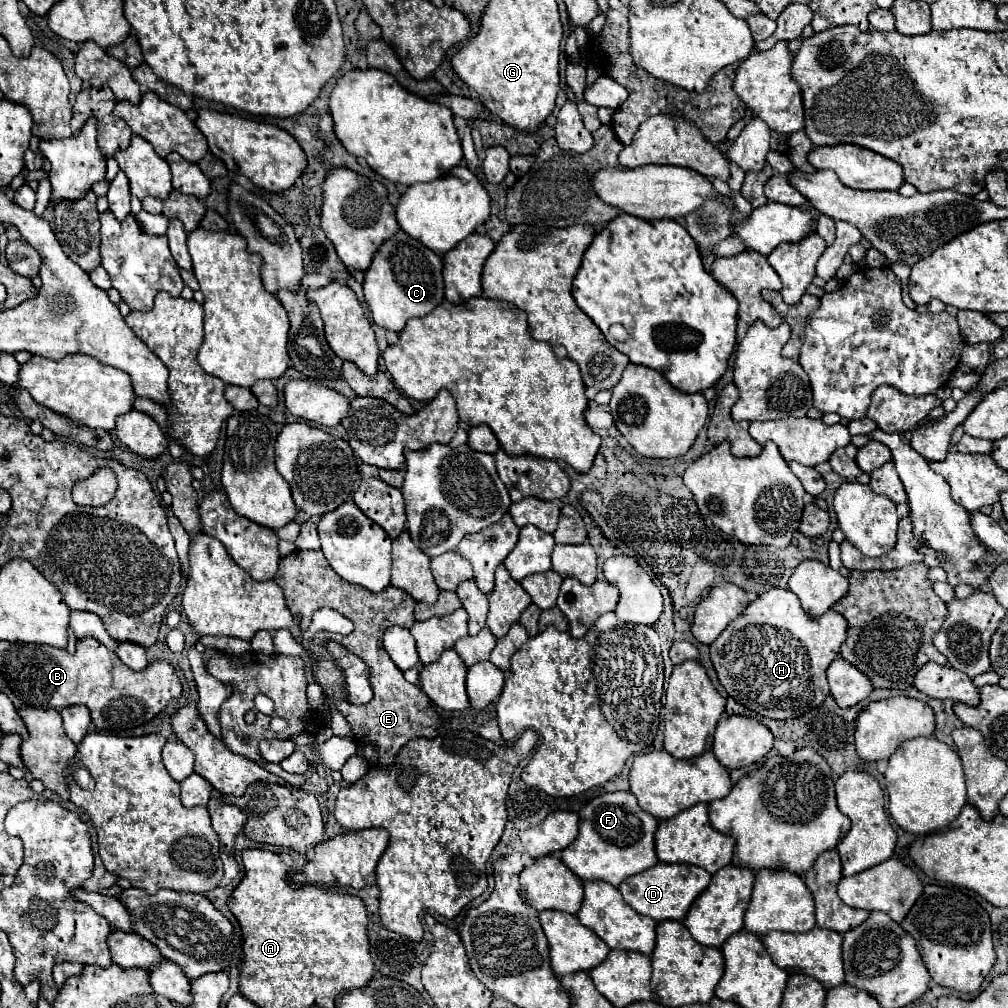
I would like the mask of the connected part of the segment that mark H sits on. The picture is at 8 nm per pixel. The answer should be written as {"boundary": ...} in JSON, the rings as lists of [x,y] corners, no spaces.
{"boundary":[[[770,589],[752,601],[740,617],[736,617],[710,645],[710,659],[718,673],[720,685],[740,705],[770,719],[792,719],[822,705],[830,693],[826,681],[828,665],[838,657],[840,645],[846,639],[848,623],[834,609],[820,617],[810,617],[798,603],[798,597],[790,589]]]}

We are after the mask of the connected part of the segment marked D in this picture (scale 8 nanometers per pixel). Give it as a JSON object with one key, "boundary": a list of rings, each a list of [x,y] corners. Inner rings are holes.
{"boundary":[[[658,863],[656,867],[652,867],[648,871],[632,875],[628,881],[620,883],[618,889],[620,889],[624,901],[640,915],[652,917],[654,921],[666,921],[666,919],[684,921],[692,901],[700,895],[700,891],[704,891],[708,887],[710,881],[712,881],[712,875],[708,871],[704,871],[702,867]]]}

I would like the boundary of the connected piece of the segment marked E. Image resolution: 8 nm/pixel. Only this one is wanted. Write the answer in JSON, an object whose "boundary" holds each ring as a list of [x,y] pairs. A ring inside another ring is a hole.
{"boundary":[[[294,551],[286,557],[282,557],[280,559],[280,571],[276,575],[276,583],[284,591],[290,613],[292,615],[302,615],[300,629],[306,629],[310,625],[312,613],[322,609],[322,607],[336,609],[338,613],[346,615],[354,623],[354,633],[350,633],[348,637],[346,635],[324,633],[324,635],[318,635],[314,641],[306,643],[306,649],[310,651],[310,657],[316,655],[320,659],[320,663],[314,663],[316,681],[322,685],[322,689],[328,697],[334,697],[338,711],[352,725],[354,739],[358,743],[370,743],[370,745],[378,747],[378,751],[380,751],[378,765],[380,767],[390,765],[394,761],[396,753],[408,741],[412,741],[416,737],[426,737],[426,739],[436,737],[438,727],[440,727],[440,717],[434,711],[434,707],[430,707],[430,699],[426,697],[426,693],[418,685],[412,685],[404,679],[402,671],[386,655],[386,649],[382,645],[382,635],[388,627],[392,627],[392,625],[410,627],[414,623],[416,601],[414,601],[412,595],[408,595],[406,591],[402,591],[394,585],[388,585],[380,593],[372,593],[364,587],[350,585],[338,573],[334,573],[334,569],[324,559],[322,551]],[[330,639],[338,639],[338,643],[342,643],[348,651],[352,651],[354,655],[360,655],[368,663],[370,683],[372,683],[372,689],[374,689],[374,699],[370,703],[352,705],[346,699],[346,695],[344,695],[346,693],[344,673],[334,663],[334,657],[324,647]]]}

